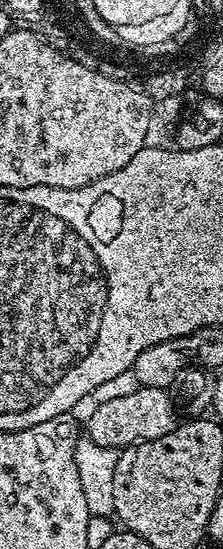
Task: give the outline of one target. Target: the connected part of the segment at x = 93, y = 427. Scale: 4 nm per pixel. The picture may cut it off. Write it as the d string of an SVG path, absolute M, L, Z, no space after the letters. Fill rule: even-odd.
M139 386L129 395L96 405L93 410L87 418L86 437L110 450L120 451L126 446L136 446L149 440L158 440L160 436L169 436L169 432L173 432L177 425L177 411L170 393L161 388Z

